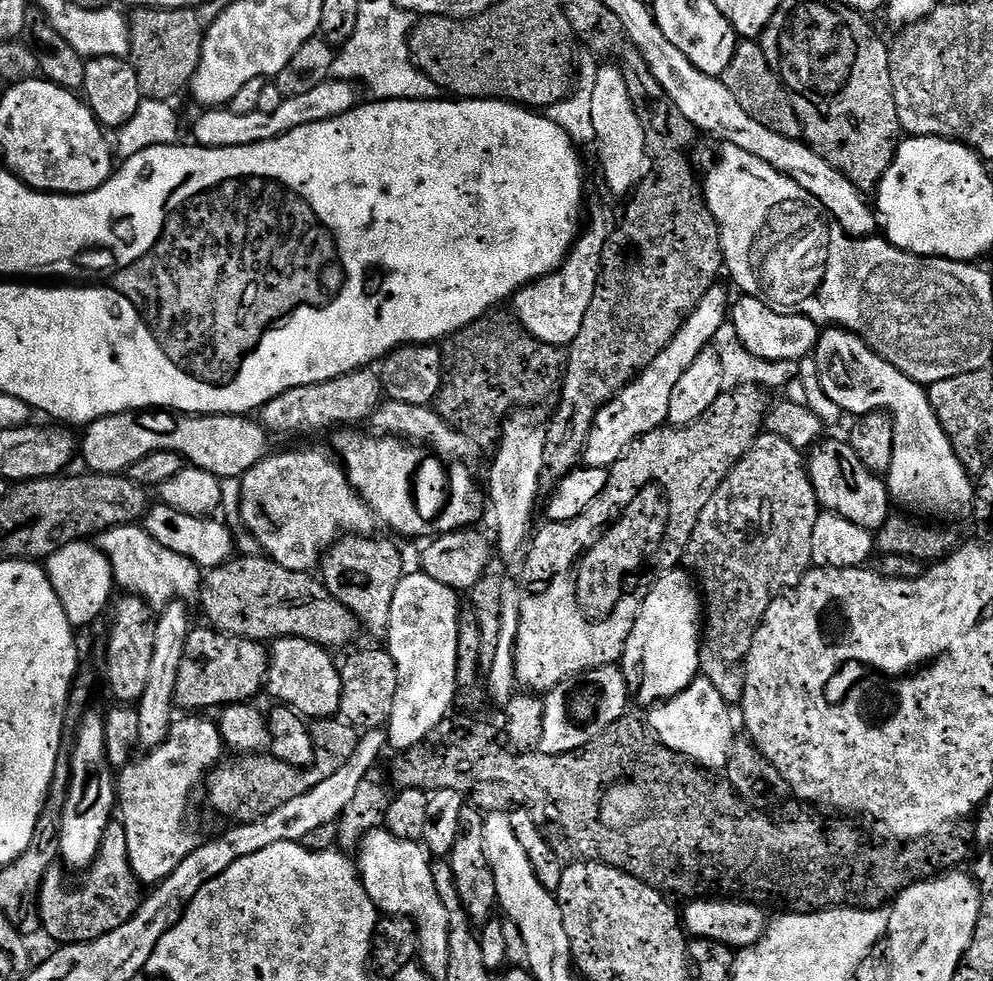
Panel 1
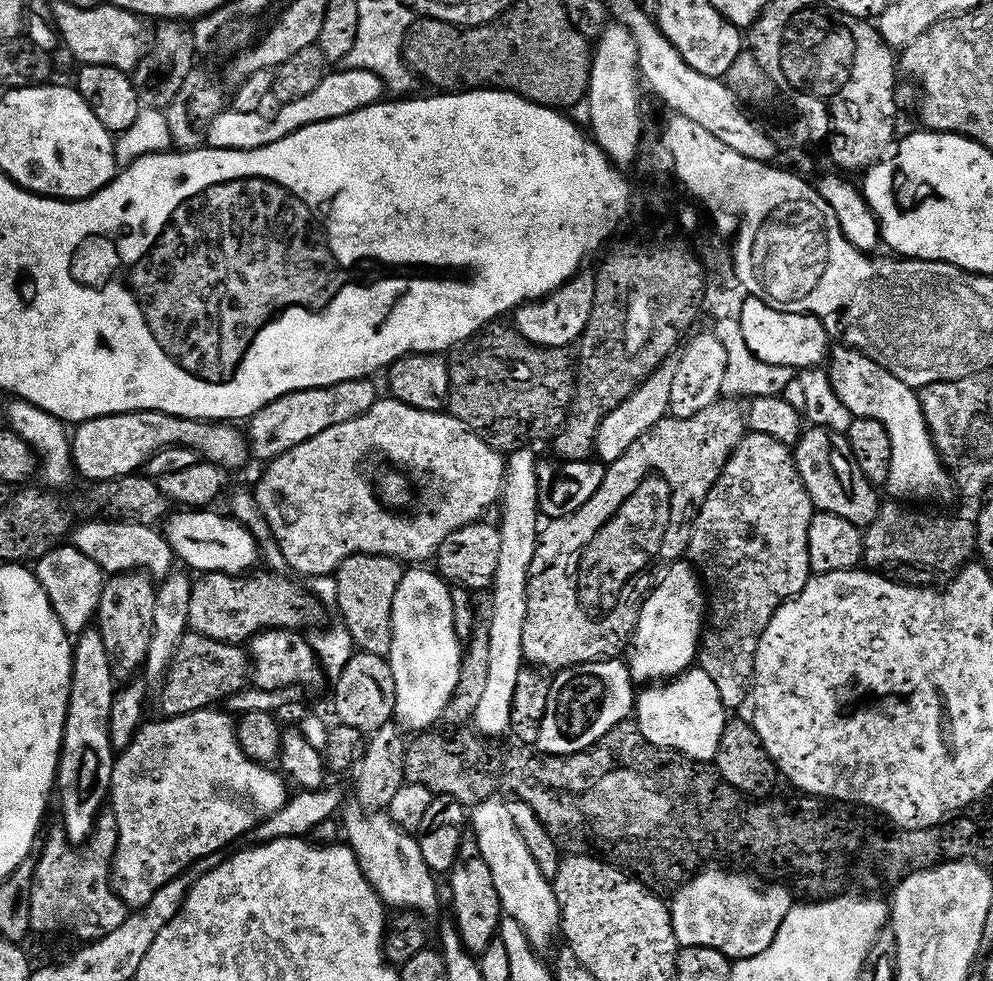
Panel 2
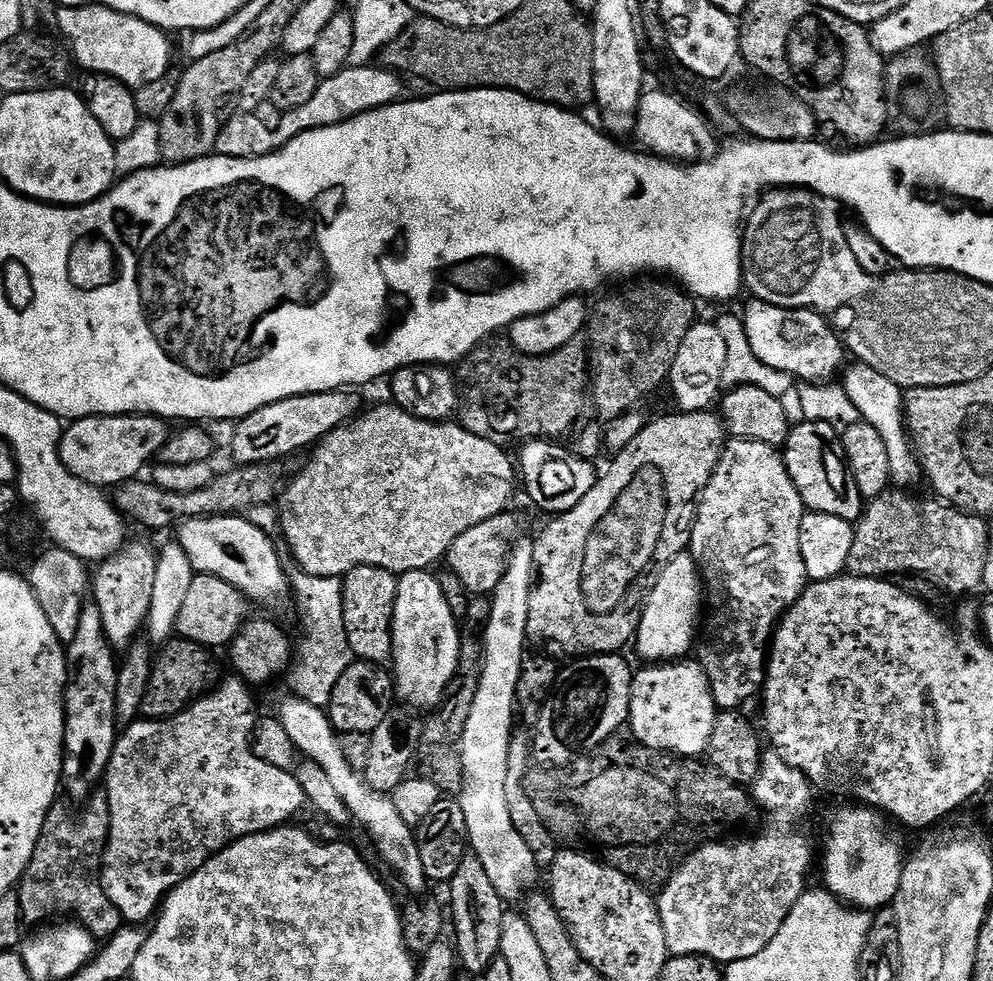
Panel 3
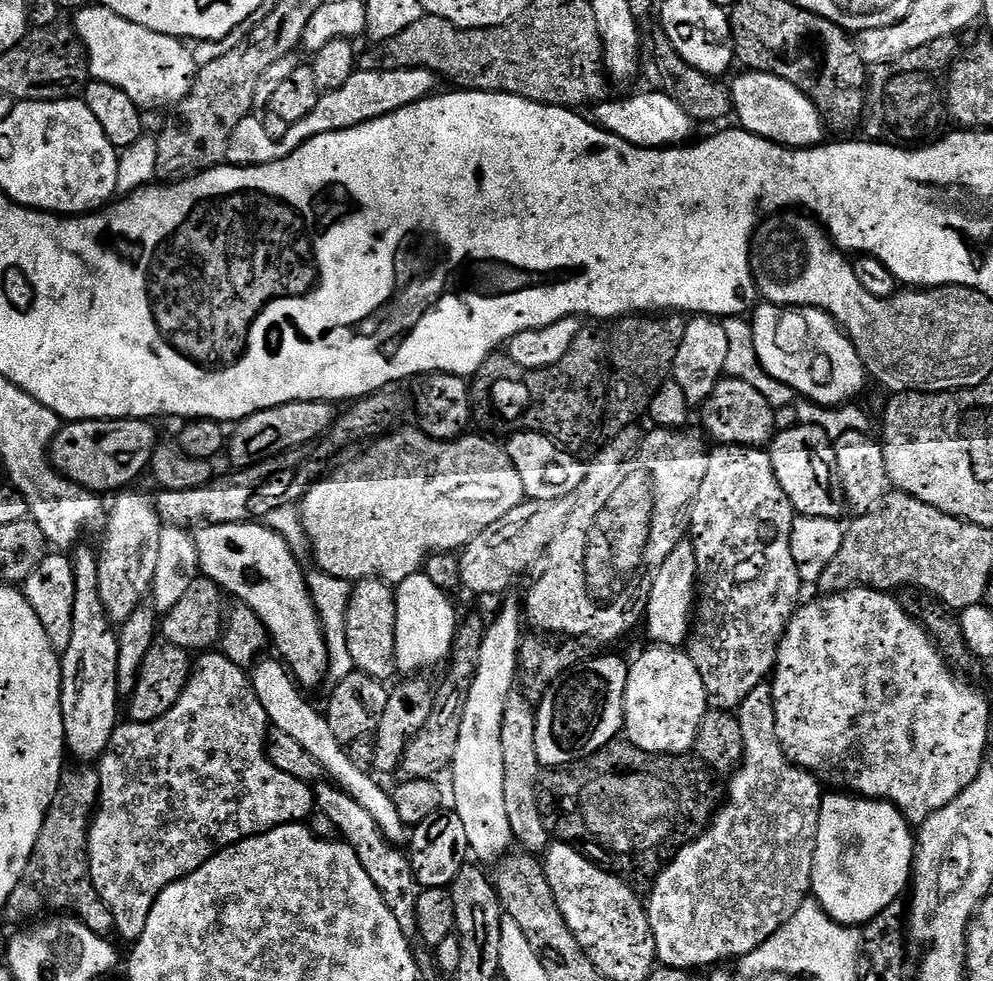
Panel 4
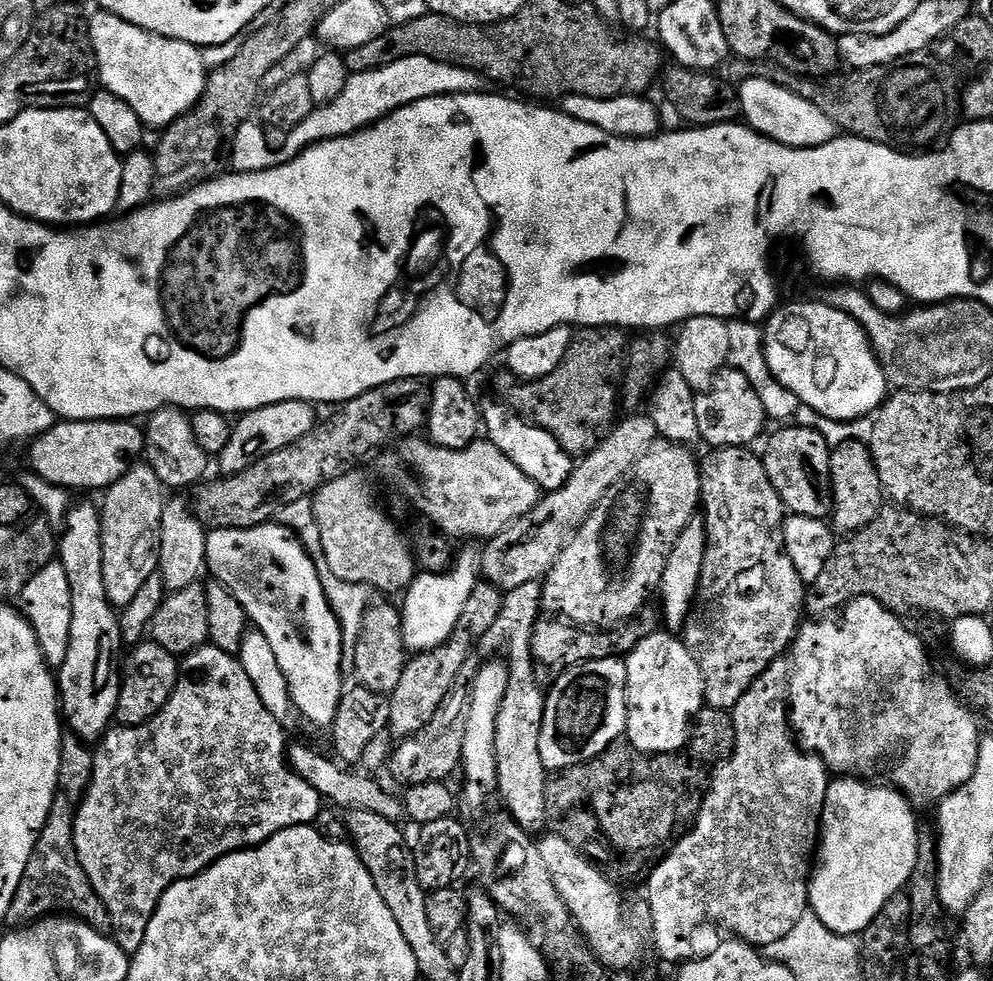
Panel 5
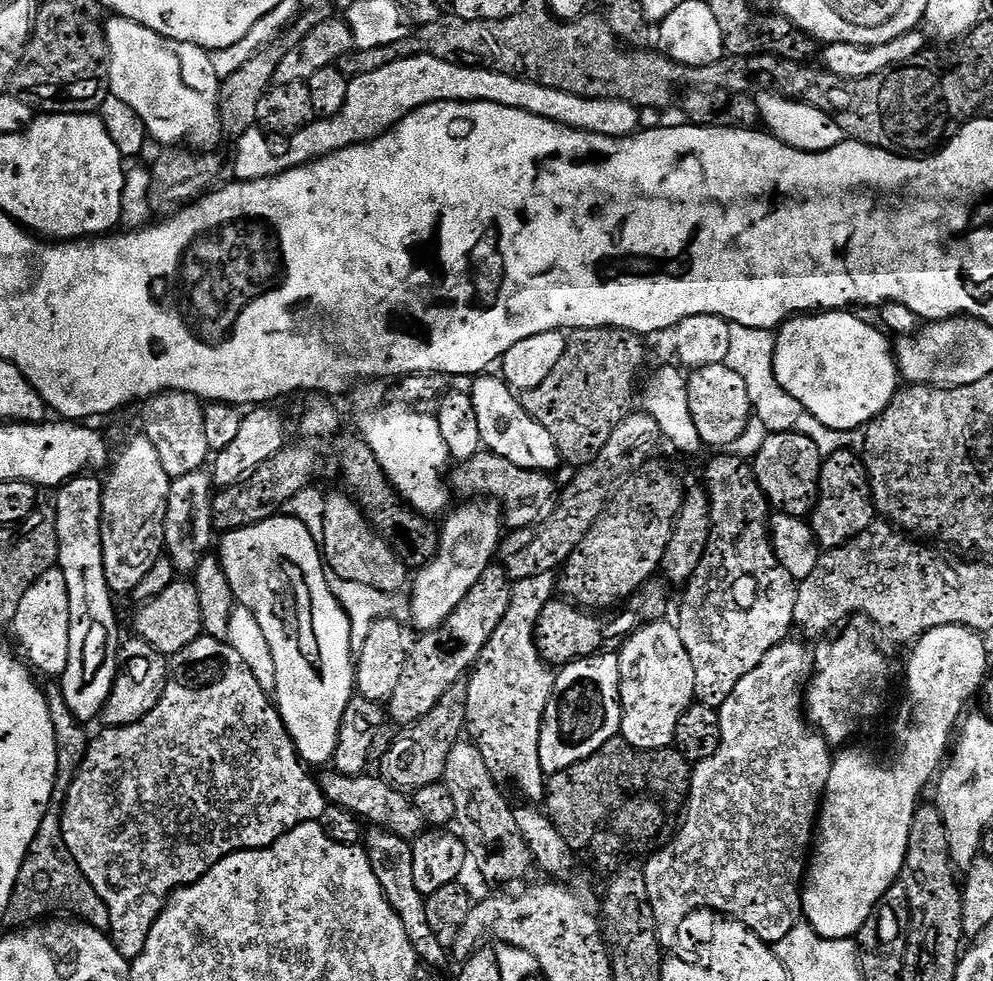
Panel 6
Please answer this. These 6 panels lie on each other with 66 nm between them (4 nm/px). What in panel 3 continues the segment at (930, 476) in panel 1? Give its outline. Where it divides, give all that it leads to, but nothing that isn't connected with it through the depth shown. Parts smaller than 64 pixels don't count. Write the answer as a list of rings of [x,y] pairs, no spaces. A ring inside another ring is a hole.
[[[852,362],[843,369],[842,387],[850,398],[850,402],[857,407],[863,423],[874,426],[882,434],[882,440],[886,442],[886,454],[890,454],[890,474],[892,484],[896,486],[908,486],[917,479],[921,479],[920,462],[914,455],[914,449],[910,443],[908,429],[904,422],[904,392],[890,378],[882,378],[878,370],[870,370],[870,366],[859,362]]]

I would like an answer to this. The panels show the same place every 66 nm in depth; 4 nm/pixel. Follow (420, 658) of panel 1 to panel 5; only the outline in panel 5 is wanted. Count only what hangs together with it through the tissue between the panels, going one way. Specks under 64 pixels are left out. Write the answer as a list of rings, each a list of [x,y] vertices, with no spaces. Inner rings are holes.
[[[468,548],[461,556],[459,553],[458,566],[451,570],[438,574],[425,572],[413,579],[403,593],[404,604],[402,603],[400,614],[404,647],[408,649],[409,653],[428,652],[450,638],[450,634],[456,631],[460,621],[462,606],[466,606],[466,598],[470,598],[470,594],[481,576],[480,552],[477,549]]]

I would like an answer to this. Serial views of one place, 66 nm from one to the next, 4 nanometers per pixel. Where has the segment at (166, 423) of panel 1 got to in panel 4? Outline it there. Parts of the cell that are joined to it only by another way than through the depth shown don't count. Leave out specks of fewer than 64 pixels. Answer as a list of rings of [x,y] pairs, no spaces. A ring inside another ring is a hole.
[[[73,420],[65,423],[52,440],[52,466],[66,479],[97,494],[127,489],[131,480],[149,471],[158,447],[152,426],[146,420]]]

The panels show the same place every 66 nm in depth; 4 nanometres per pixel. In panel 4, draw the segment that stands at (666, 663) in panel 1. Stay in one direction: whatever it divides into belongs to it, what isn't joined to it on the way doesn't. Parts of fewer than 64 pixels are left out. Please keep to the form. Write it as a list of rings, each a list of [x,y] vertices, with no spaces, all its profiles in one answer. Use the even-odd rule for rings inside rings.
[[[684,539],[670,553],[670,558],[662,562],[662,570],[654,578],[654,586],[650,590],[646,625],[648,636],[653,645],[680,648],[688,639],[694,619],[694,601],[698,596],[698,558],[696,545],[691,539]]]

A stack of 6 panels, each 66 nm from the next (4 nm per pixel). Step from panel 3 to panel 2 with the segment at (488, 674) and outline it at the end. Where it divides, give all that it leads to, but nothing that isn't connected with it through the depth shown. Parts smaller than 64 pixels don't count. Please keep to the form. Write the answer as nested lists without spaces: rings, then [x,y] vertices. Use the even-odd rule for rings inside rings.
[[[520,448],[512,457],[507,457],[504,494],[498,508],[502,550],[498,550],[498,570],[490,589],[494,598],[494,622],[490,630],[490,674],[482,702],[478,702],[474,721],[475,731],[481,737],[500,736],[511,729],[510,710],[514,702],[514,686],[518,686],[518,674],[526,667],[522,630],[526,626],[528,613],[528,575],[542,531],[539,473],[538,459],[530,449]],[[495,798],[479,801],[471,809],[470,828],[476,831],[473,833],[480,856],[486,858],[486,866],[490,866],[490,874],[494,874],[494,887],[498,889],[503,915],[522,926],[533,948],[544,950],[560,928],[560,903],[553,881],[547,880],[542,870],[538,870],[534,854],[526,850],[526,842],[522,842],[522,834],[518,834],[514,826],[508,804]]]

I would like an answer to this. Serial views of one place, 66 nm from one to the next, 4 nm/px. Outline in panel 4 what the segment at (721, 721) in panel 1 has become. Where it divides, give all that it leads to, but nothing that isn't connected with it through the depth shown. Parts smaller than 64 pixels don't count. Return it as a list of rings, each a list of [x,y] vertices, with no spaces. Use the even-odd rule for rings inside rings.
[[[648,646],[636,661],[628,664],[623,731],[634,746],[647,752],[691,753],[696,747],[702,718],[709,710],[702,674],[698,674],[698,666],[694,666],[687,651]]]

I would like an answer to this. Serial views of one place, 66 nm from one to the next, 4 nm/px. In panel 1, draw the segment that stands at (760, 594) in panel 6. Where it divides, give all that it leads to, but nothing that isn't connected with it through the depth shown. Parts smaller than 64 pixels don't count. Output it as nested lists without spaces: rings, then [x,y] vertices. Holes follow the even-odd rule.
[[[765,431],[753,442],[752,449],[732,468],[732,472],[722,482],[722,486],[718,486],[718,490],[714,490],[714,498],[710,498],[710,502],[706,502],[706,510],[702,510],[702,514],[696,520],[694,534],[686,549],[686,564],[689,564],[687,567],[690,569],[691,575],[698,581],[698,587],[702,593],[702,604],[706,609],[706,623],[702,628],[700,642],[700,670],[703,679],[714,682],[718,694],[722,694],[722,698],[726,698],[726,702],[730,705],[739,705],[744,699],[744,687],[746,686],[746,666],[744,663],[748,661],[750,646],[754,642],[754,634],[758,630],[770,602],[785,590],[795,588],[801,578],[813,567],[814,522],[818,522],[821,511],[820,504],[816,501],[812,480],[808,477],[805,453],[799,448],[790,446],[790,442],[786,442],[786,438],[778,438],[772,432]]]

